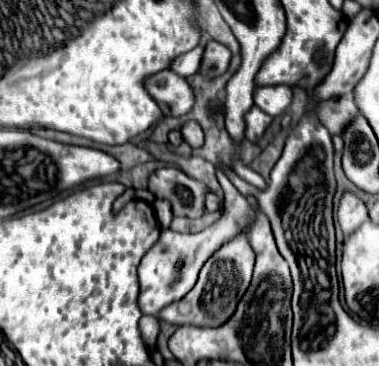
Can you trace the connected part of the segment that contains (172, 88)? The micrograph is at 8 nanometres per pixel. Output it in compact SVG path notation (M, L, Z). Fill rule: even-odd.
M172 70L148 76L148 80L144 80L144 86L148 94L160 104L162 112L166 112L166 116L178 118L194 106L192 88L182 76L174 74ZM162 102L166 102L166 108Z

